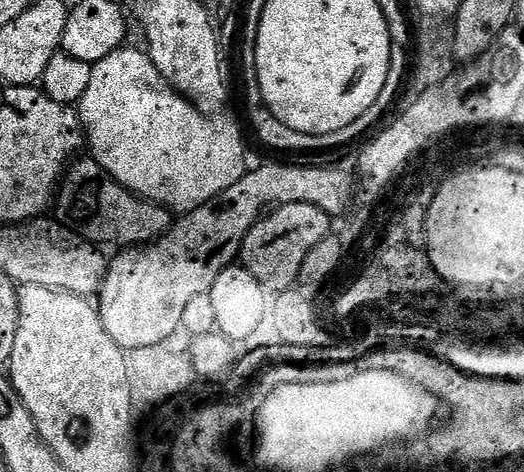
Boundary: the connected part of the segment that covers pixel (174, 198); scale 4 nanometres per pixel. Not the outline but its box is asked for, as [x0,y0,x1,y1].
[77,45,249,213]

